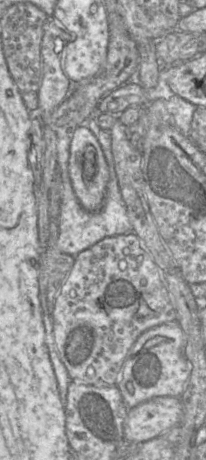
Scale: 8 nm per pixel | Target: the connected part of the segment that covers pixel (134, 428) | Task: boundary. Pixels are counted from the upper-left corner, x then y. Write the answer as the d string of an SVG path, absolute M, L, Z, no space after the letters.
M159 396L128 410L123 439L142 444L180 424L183 406L180 397Z

